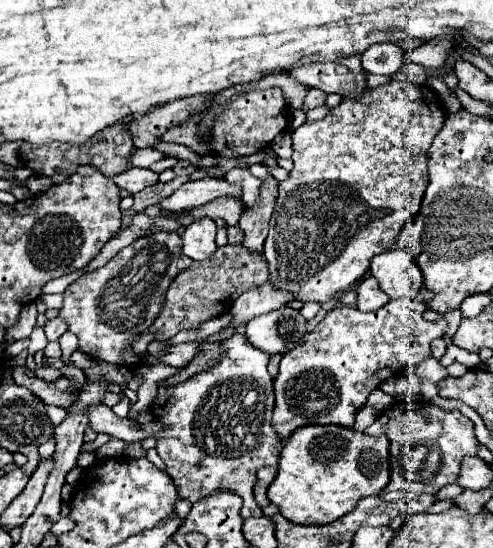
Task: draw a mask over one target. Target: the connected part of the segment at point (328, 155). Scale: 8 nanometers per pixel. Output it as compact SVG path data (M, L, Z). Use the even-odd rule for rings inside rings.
M390 81L386 85L380 85L376 89L366 91L360 99L346 99L344 97L340 101L340 105L330 109L328 115L322 121L304 123L302 127L298 127L292 133L294 169L290 171L290 177L278 185L280 193L278 193L278 199L276 199L276 205L274 205L274 213L272 213L272 221L270 221L270 233L268 233L268 239L264 243L264 257L270 265L270 281L278 289L294 293L298 301L326 303L326 301L334 299L334 295L348 291L350 285L358 283L364 277L364 273L368 271L368 265L370 265L374 255L396 249L398 235L400 235L402 227L412 217L416 217L418 211L420 211L420 201L422 201L426 185L428 185L428 169L426 169L428 157L426 157L426 151L432 145L438 131L442 129L444 119L446 119L446 113L442 111L438 97L426 85L416 85L416 83L410 83L410 81Z

